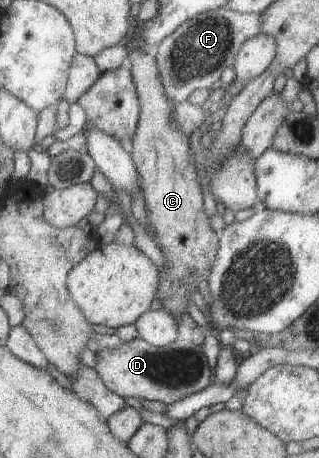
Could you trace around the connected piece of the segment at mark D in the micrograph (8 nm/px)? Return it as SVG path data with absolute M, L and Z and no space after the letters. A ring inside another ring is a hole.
M138 337L118 348L102 349L97 353L97 362L96 372L114 394L139 401L160 401L165 405L180 402L208 388L213 374L203 346L193 344L192 340L177 340L171 345L155 347Z

